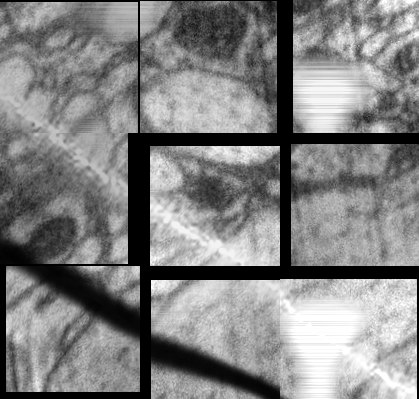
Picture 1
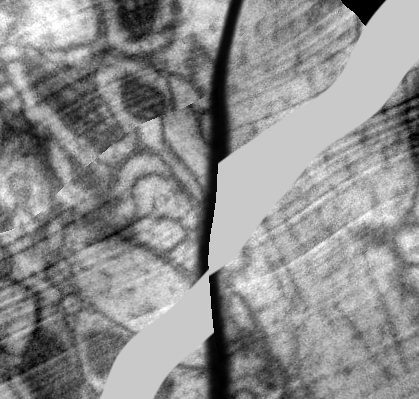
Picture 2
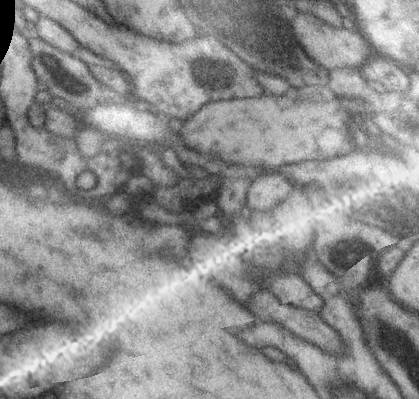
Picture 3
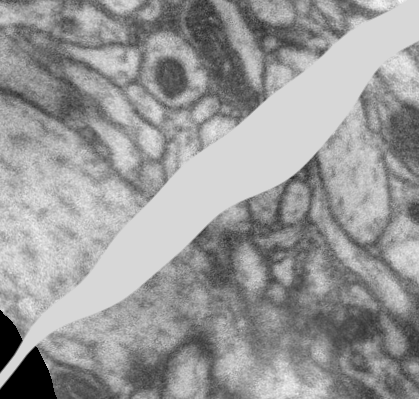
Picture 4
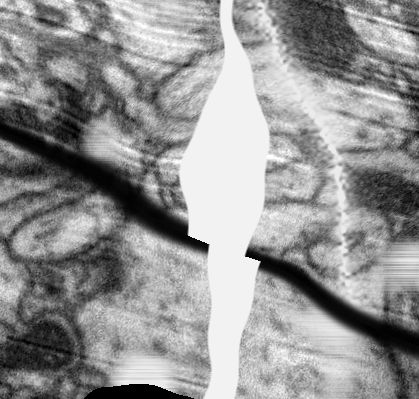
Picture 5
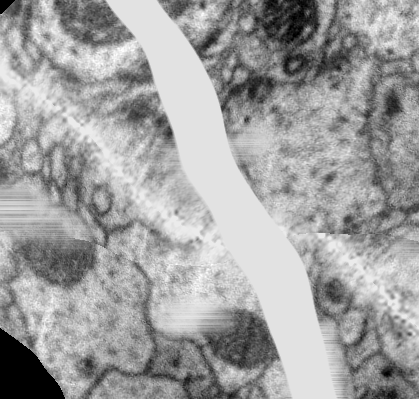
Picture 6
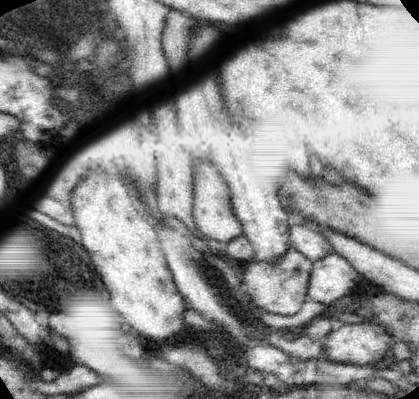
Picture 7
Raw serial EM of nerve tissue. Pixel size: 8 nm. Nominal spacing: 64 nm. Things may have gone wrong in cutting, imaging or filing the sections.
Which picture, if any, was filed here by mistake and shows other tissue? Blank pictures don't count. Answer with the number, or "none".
6

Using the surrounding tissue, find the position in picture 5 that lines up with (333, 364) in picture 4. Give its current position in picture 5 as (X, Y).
(46, 133)

